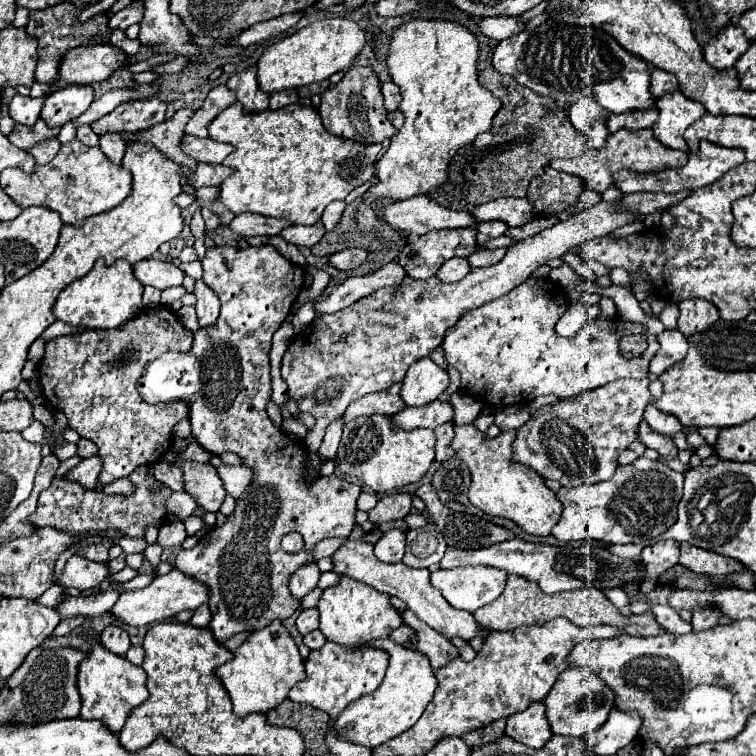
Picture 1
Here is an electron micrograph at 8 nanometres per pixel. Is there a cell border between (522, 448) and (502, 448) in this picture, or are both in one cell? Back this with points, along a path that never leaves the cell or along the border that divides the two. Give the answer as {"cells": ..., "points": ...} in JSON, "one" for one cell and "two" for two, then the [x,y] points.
{"cells":"two","points":[[517,431],[516,439],[513,441],[512,444],[511,461],[517,465],[528,466],[529,469],[535,470],[536,474],[539,474],[544,479]]}

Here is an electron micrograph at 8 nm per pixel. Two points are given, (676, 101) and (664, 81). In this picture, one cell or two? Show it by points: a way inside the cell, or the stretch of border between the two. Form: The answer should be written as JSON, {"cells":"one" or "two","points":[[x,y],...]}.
{"cells":"two","points":[[655,99],[661,98],[662,96],[664,96],[664,94],[669,94],[670,92],[679,89]]}

